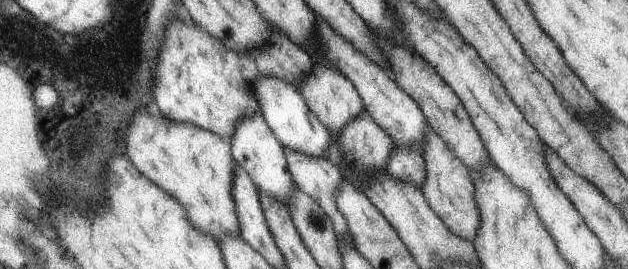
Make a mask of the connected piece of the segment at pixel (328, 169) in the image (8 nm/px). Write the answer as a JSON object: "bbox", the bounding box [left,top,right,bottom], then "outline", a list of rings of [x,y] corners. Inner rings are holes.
{"bbox":[282,145,353,245],"outline":[[[285,145],[282,149],[292,182],[323,209],[331,219],[336,236],[353,245],[346,218],[337,210],[334,199],[338,182],[342,177],[340,170],[325,157],[308,157],[306,154],[288,149]]]}

